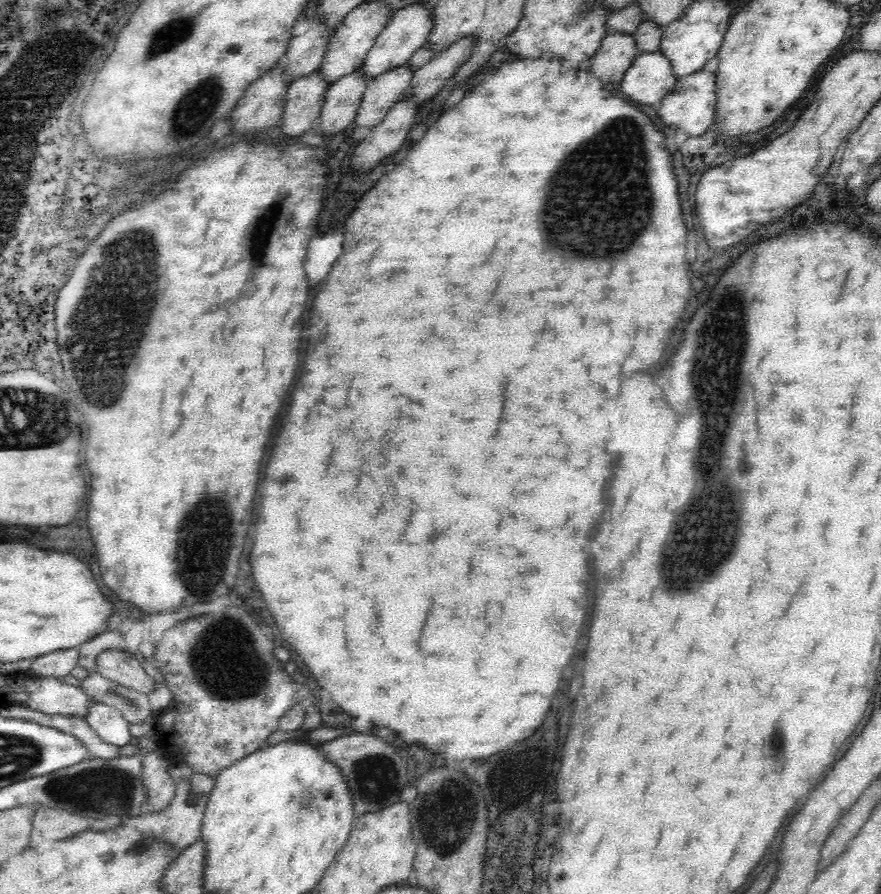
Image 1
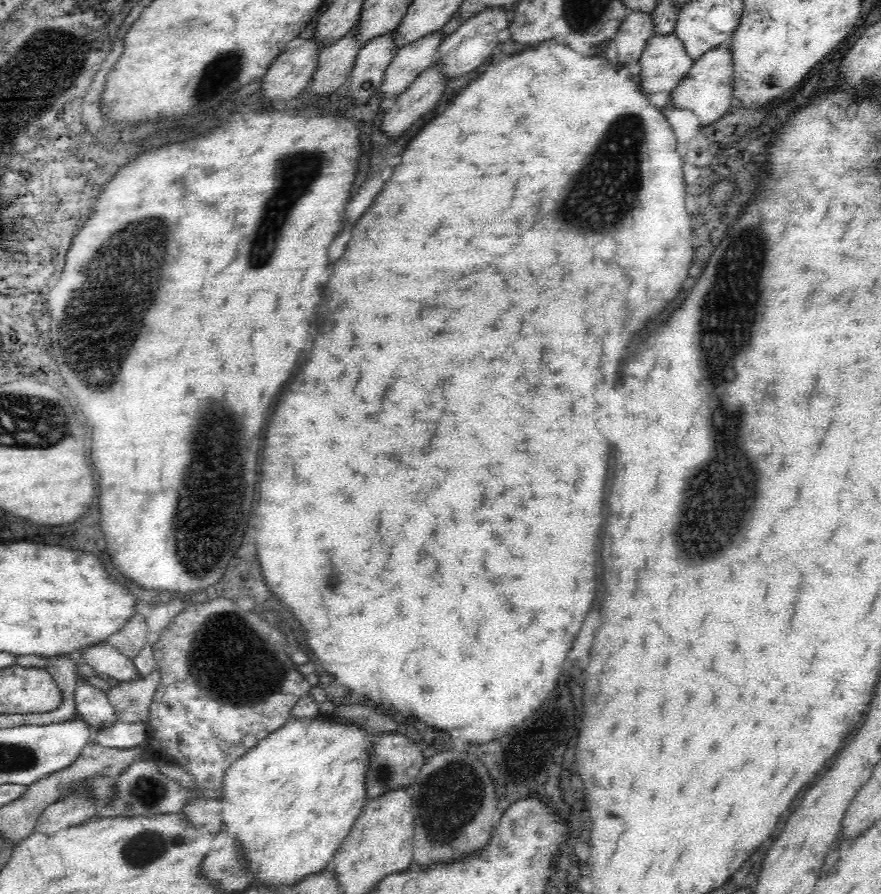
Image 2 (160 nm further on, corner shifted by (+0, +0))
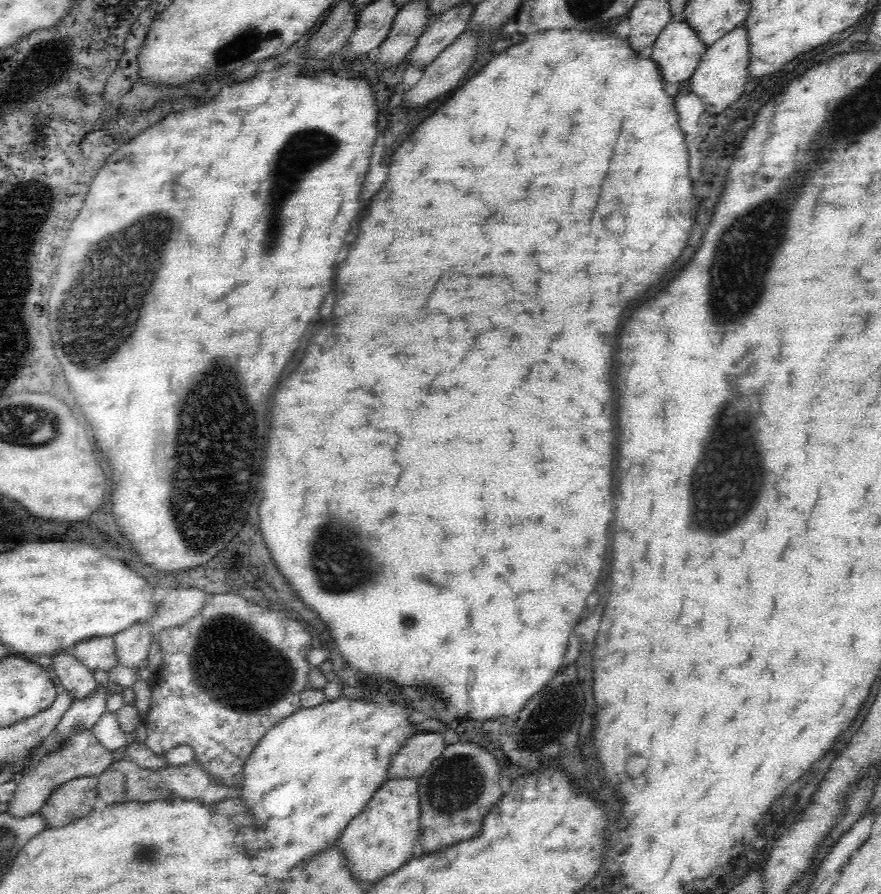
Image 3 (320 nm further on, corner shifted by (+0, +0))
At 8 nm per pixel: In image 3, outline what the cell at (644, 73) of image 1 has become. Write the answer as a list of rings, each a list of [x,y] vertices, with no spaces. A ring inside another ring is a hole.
[[[685,20],[670,21],[661,30],[661,34],[658,35],[653,45],[654,50],[652,50],[650,57],[657,64],[664,81],[666,83],[672,82],[672,84],[682,80],[689,80],[694,74],[696,67],[700,64],[702,55],[708,50],[708,46],[705,46]]]

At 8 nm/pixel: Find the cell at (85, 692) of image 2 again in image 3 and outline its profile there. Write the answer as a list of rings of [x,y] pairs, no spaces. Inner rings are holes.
[[[70,651],[52,656],[50,674],[60,679],[60,688],[66,689],[74,699],[86,698],[96,688],[96,679],[88,667],[78,661]]]

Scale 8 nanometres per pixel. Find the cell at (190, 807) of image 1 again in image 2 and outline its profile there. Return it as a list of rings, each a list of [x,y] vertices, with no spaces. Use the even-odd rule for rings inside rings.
[[[200,796],[188,802],[182,811],[194,826],[203,826],[212,834],[218,834],[220,828],[224,828],[222,806],[218,798]]]

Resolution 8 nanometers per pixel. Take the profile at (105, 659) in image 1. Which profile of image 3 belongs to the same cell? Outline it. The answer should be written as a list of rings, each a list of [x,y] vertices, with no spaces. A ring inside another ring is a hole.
[[[113,637],[88,638],[76,643],[70,652],[91,672],[96,670],[108,671],[118,663]]]

